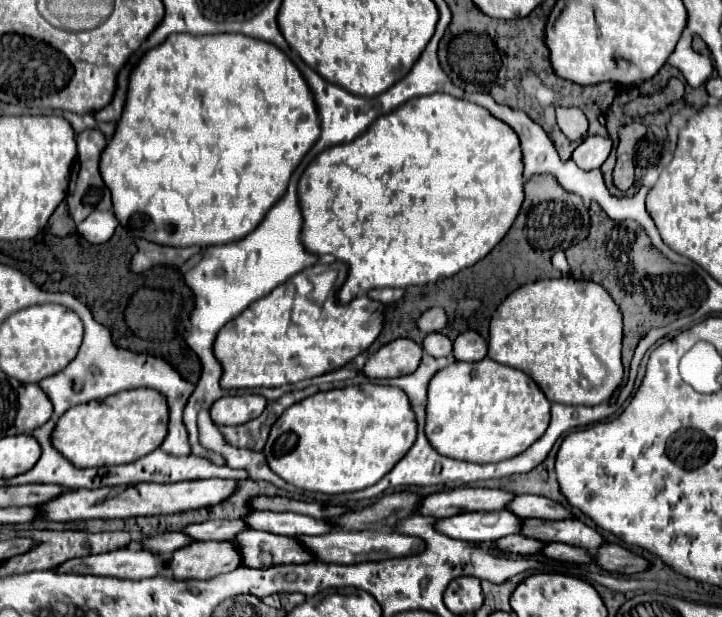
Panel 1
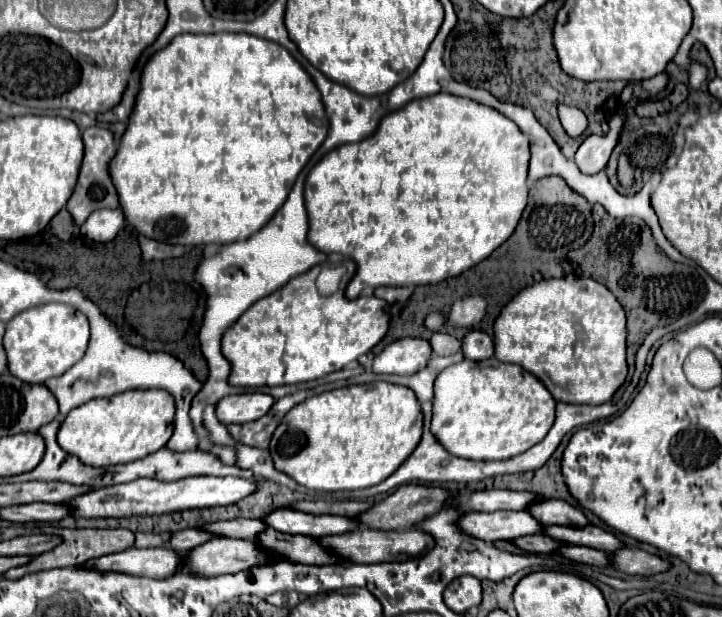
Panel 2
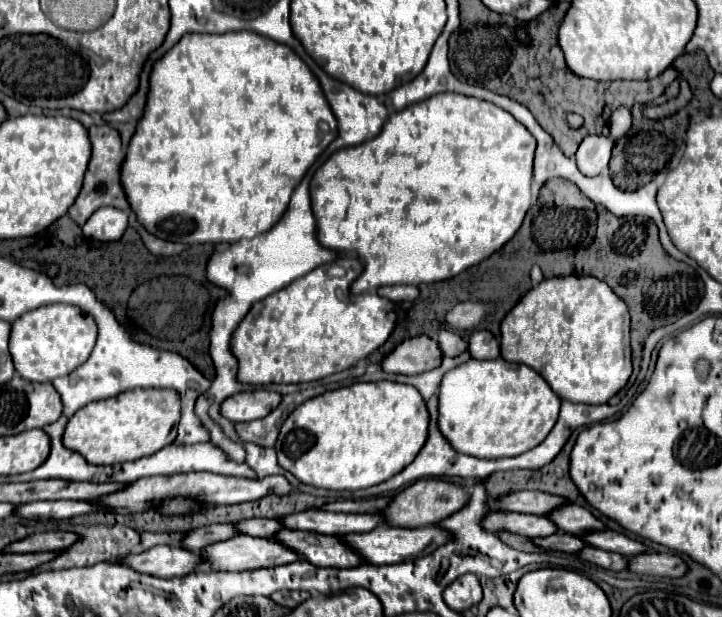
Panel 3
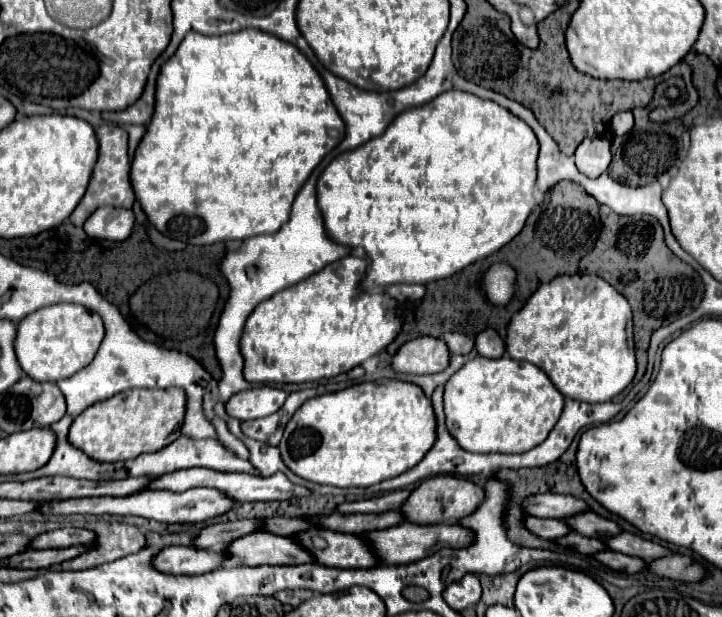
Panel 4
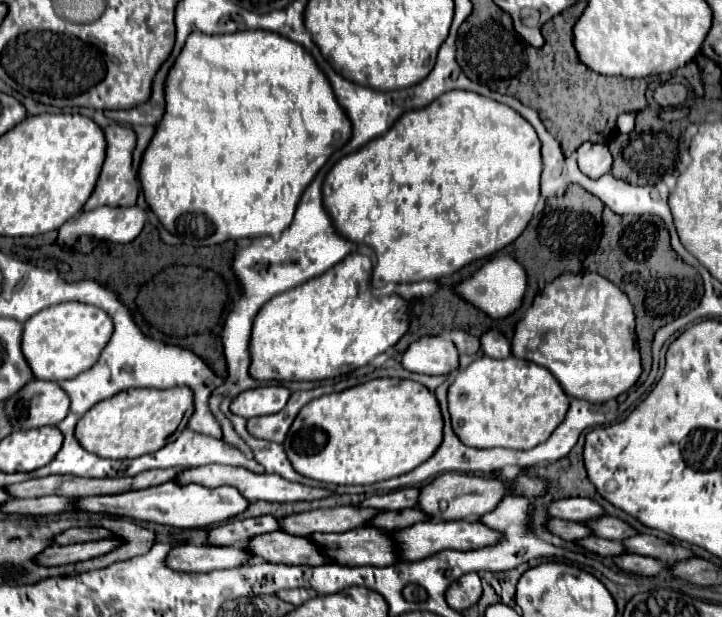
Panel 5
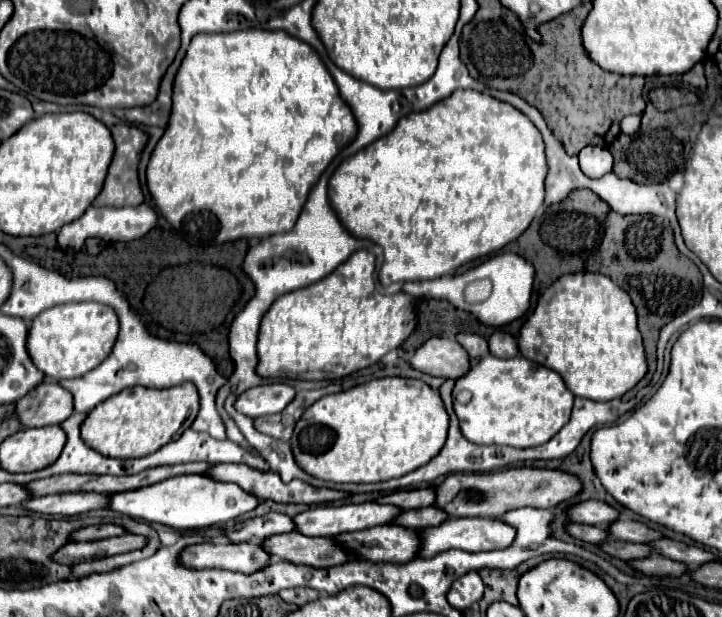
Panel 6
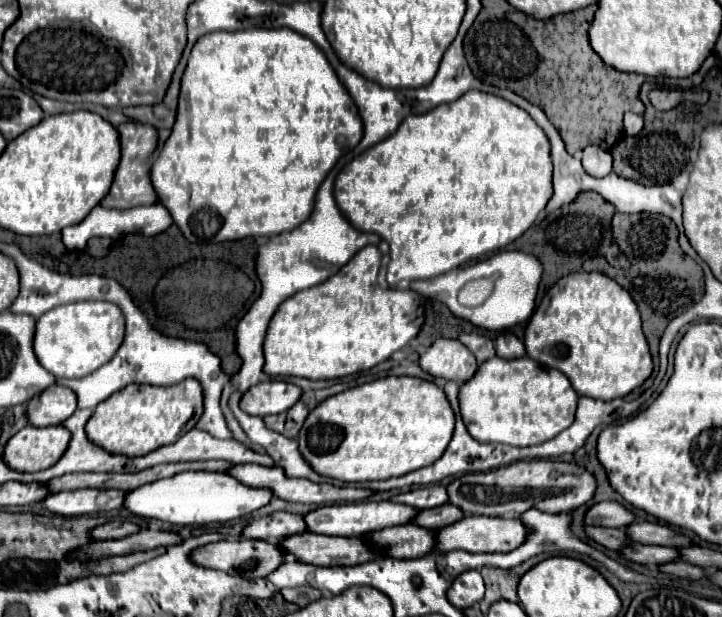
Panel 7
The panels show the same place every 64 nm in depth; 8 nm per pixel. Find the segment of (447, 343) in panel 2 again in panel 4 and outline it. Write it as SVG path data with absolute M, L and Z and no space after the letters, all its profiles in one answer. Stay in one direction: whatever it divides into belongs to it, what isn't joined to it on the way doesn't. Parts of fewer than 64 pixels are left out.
M448 332L448 334L444 334L444 340L448 342L448 348L452 348L452 354L468 356L470 352L474 352L474 340L468 338L466 334Z

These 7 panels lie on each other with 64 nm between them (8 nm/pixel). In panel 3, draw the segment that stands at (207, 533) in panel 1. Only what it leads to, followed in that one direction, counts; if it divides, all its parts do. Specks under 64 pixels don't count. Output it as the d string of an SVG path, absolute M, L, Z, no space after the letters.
M250 518L250 520L238 522L236 526L242 534L264 536L264 538L274 538L274 534L284 530L284 524L280 520L274 520L274 518L272 520L270 518Z

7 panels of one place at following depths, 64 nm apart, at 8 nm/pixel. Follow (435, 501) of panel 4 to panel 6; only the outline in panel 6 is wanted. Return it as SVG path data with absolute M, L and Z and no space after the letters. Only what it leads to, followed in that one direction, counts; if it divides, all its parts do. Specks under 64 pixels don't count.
M506 468L488 474L456 474L448 476L440 486L440 496L436 498L436 506L444 508L450 518L464 518L464 516L492 516L500 518L508 510L532 506L532 508L554 508L562 502L576 498L584 490L584 484L578 476L556 470L556 468Z

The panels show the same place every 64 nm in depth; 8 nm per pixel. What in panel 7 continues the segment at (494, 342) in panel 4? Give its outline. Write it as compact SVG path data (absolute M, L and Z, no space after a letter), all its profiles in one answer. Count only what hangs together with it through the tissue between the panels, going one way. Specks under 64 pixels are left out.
M502 332L496 338L496 354L500 358L524 358L526 356L526 348L524 342L520 338L516 338L512 332Z

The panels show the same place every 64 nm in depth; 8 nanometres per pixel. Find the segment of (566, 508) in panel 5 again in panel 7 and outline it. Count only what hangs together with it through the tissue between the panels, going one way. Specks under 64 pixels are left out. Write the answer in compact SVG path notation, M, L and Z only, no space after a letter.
M598 502L586 514L588 526L606 526L606 528L628 528L638 518L634 512L624 508L620 502Z

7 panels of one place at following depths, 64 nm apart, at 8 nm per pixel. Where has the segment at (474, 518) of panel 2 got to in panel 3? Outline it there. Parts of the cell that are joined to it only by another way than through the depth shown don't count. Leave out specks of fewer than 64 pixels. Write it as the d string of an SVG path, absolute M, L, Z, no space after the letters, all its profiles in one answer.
M490 512L488 528L496 528L496 532L508 530L528 538L544 538L558 532L558 526L550 518L532 516L532 514L516 514L516 512Z

